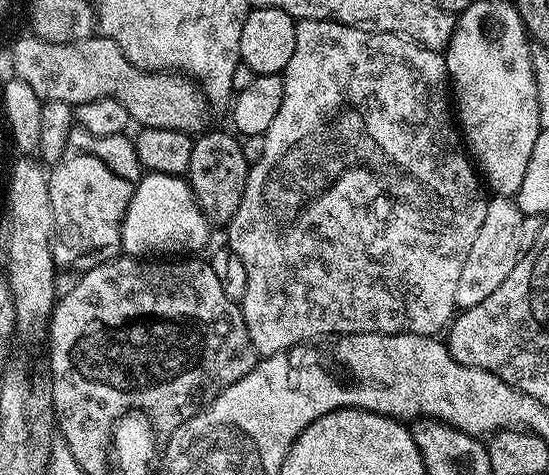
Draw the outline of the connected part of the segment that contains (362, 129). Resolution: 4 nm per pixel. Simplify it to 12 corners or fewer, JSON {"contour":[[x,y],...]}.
{"contour":[[298,21],[227,227],[258,355],[437,336],[523,250],[444,53]]}

